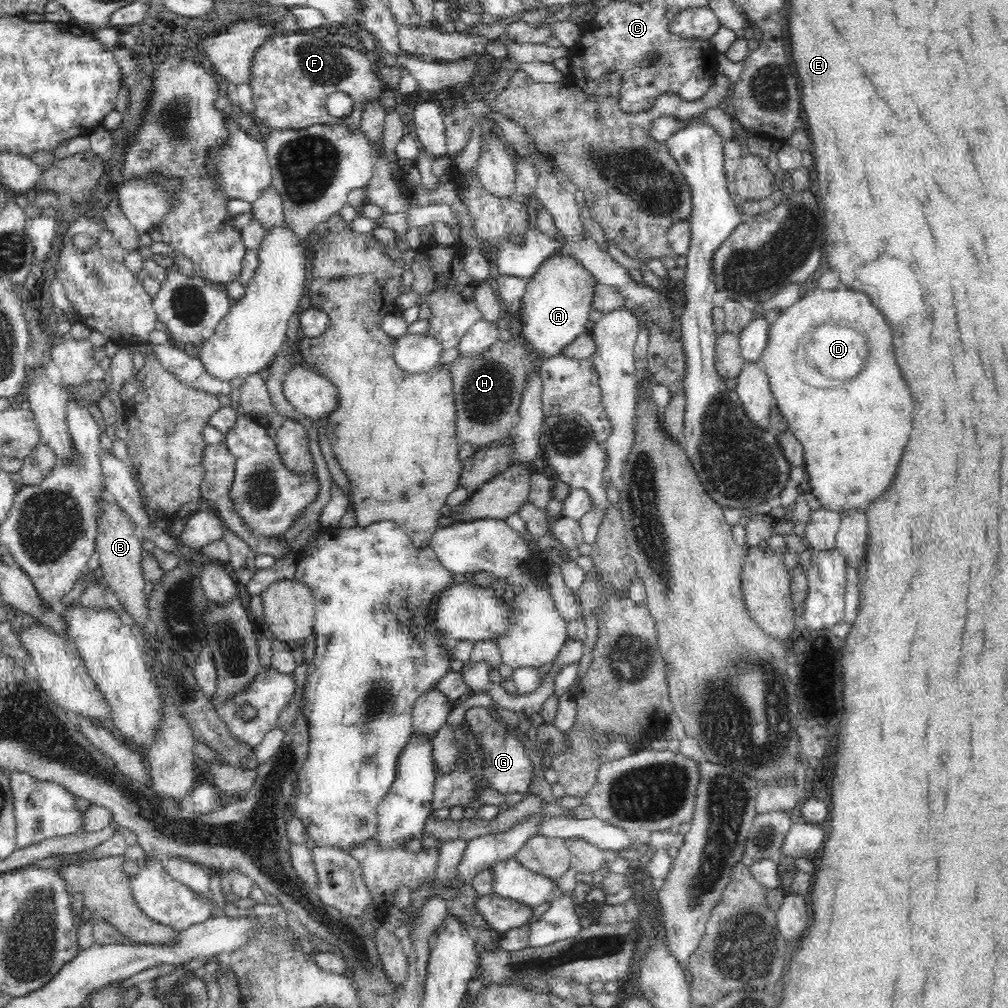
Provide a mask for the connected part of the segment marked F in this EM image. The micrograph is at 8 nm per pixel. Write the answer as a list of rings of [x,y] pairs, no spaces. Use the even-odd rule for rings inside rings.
[[[301,30],[278,36],[276,40],[264,44],[264,48],[260,48],[253,63],[254,68],[249,81],[253,91],[251,102],[255,105],[253,116],[259,125],[268,130],[300,130],[314,125],[342,125],[350,133],[361,132],[363,114],[367,111],[368,104],[378,103],[381,106],[384,89],[388,88],[372,53],[365,48],[356,50],[352,46],[343,46],[326,38],[315,38],[312,34]],[[336,92],[346,92],[352,97],[354,103],[352,114],[344,118],[336,118],[328,114],[326,100],[330,94]]]

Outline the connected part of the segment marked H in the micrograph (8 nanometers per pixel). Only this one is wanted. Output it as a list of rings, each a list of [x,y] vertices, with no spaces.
[[[496,338],[488,348],[474,354],[459,354],[451,363],[455,398],[455,437],[458,448],[470,444],[474,453],[499,445],[512,436],[531,366],[521,339]]]

